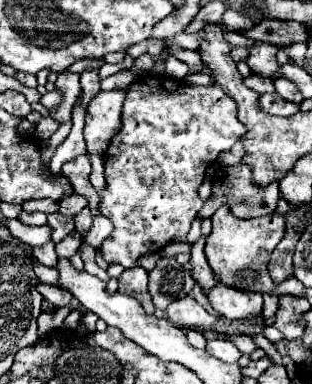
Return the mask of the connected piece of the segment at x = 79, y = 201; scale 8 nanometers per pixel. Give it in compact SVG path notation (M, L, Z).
M70 195L70 197L64 197L60 203L58 203L58 211L62 215L68 215L68 217L74 217L76 213L80 213L84 207L86 207L86 197L82 195Z

